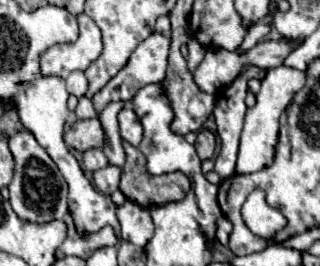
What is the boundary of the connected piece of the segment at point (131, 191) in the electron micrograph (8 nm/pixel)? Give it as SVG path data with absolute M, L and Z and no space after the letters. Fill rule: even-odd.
M124 142L124 148L126 164L122 170L120 192L128 200L140 204L142 208L148 208L178 202L188 194L190 180L182 172L152 176L146 170L146 156L128 142Z

